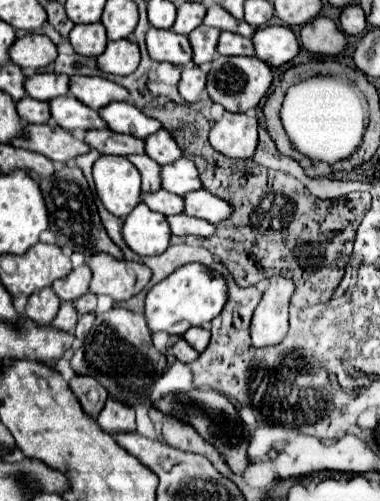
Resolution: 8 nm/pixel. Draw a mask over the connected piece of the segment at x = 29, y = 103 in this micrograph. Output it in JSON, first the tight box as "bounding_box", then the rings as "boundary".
{"bounding_box":[17,96,51,124],"boundary":[[[25,96],[23,100],[17,102],[17,112],[25,122],[31,122],[31,124],[45,124],[51,118],[49,102],[41,102],[31,96]]]}

